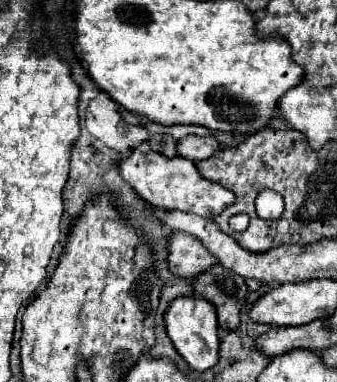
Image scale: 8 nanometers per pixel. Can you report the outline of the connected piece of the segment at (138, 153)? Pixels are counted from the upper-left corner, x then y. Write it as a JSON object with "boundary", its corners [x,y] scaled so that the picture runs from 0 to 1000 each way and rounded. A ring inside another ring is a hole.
{"boundary":[[[439,372],[398,382],[374,414],[350,419],[350,440],[356,461],[404,497],[404,508],[457,545],[576,555],[588,565],[629,571],[694,529],[694,508],[677,492],[593,461],[570,419],[540,408],[493,414],[469,398],[451,398]]]}

